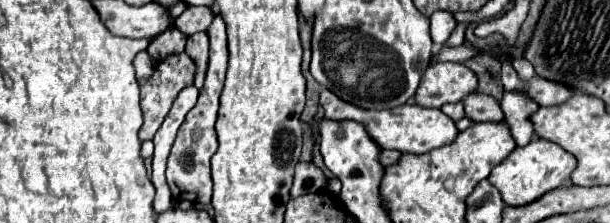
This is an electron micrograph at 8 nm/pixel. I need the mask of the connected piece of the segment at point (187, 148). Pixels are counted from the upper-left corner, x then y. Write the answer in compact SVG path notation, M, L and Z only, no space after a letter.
M215 16L211 26L207 28L209 34L209 70L205 78L205 86L201 90L199 102L193 110L189 110L185 122L179 128L177 140L173 144L171 156L167 160L167 184L171 188L173 198L189 200L193 204L207 206L211 204L211 170L209 160L217 150L217 134L215 134L215 120L219 108L219 96L225 84L225 70L227 70L227 36L225 36L225 22L221 16Z

